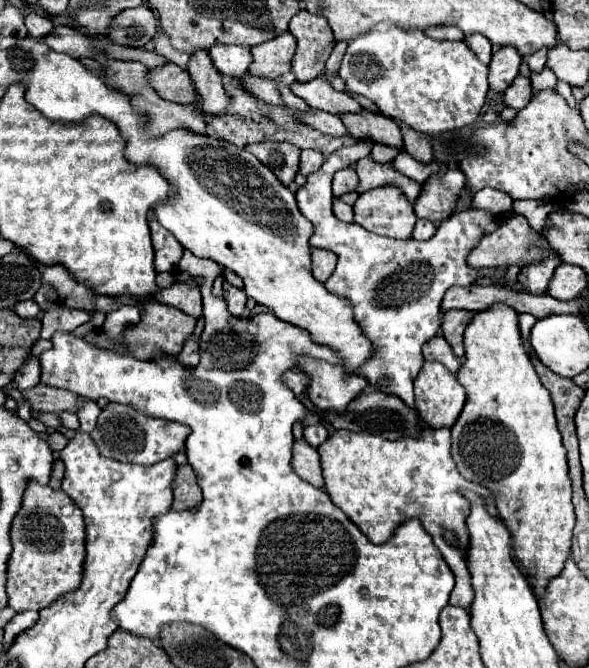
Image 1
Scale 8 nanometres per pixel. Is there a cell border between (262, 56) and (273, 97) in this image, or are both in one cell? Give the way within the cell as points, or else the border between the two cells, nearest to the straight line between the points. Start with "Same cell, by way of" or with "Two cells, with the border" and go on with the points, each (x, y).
Two cells, with the border (248, 72), (251, 75), (254, 75), (255, 77), (268, 77), (269, 79), (278, 80)

